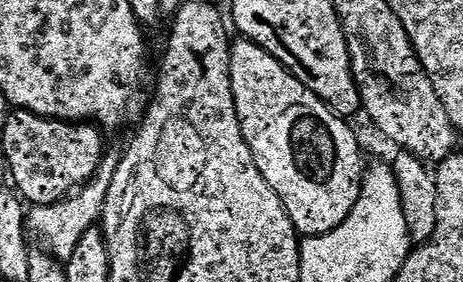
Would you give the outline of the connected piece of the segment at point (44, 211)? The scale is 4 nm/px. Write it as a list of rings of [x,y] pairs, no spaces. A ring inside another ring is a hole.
[[[110,154],[103,155],[102,165],[98,168],[98,173],[92,177],[85,186],[78,189],[77,192],[64,197],[60,202],[55,204],[39,204],[31,207],[26,213],[26,231],[31,237],[34,236],[39,240],[41,247],[50,255],[55,256],[60,261],[67,261],[72,258],[72,254],[76,254],[76,246],[80,246],[80,238],[84,238],[84,234],[88,234],[88,230],[95,227],[102,219],[102,211],[106,205],[108,198],[108,186],[112,186],[112,178],[118,169],[119,157]]]

